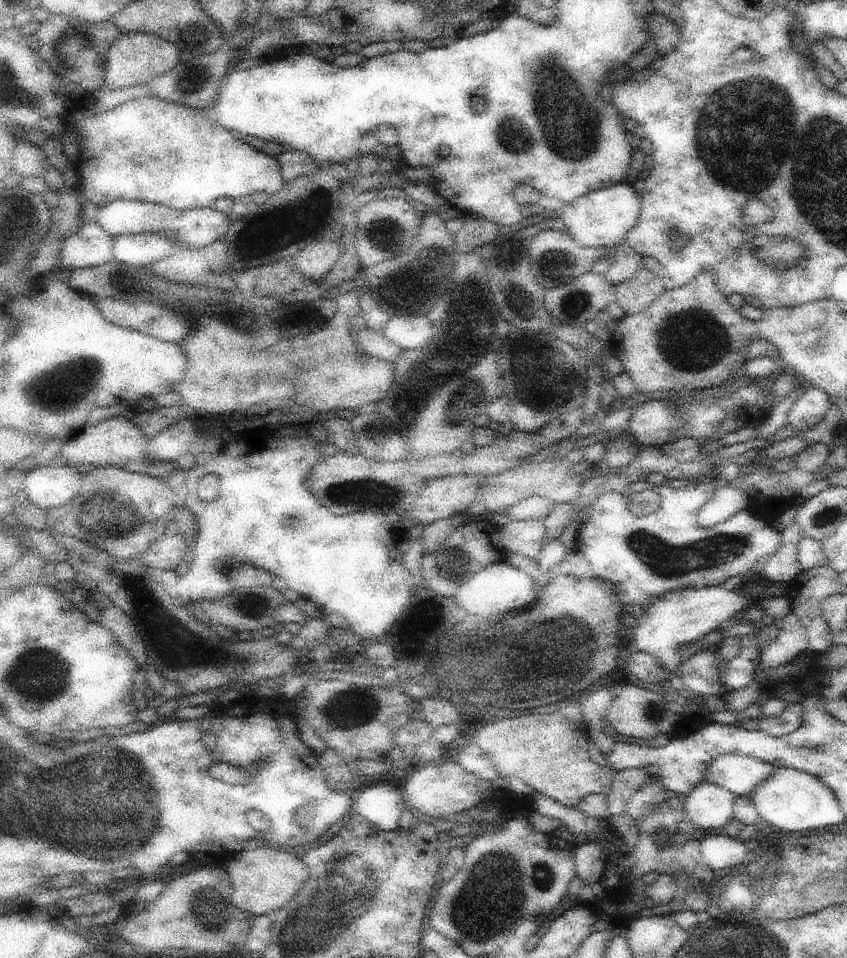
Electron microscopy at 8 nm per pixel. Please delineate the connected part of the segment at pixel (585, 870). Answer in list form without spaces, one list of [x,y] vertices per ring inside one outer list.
[[[583,842],[575,850],[575,876],[580,878],[582,887],[602,881],[606,866],[603,845],[595,842]]]

